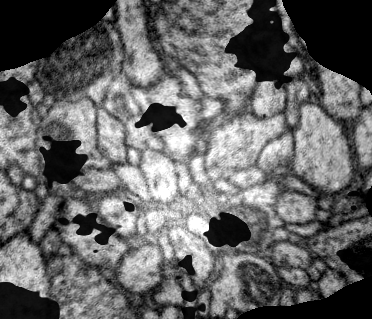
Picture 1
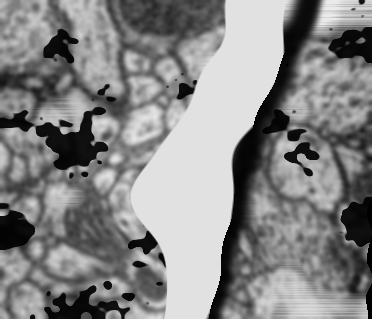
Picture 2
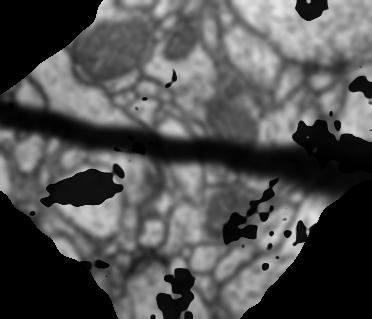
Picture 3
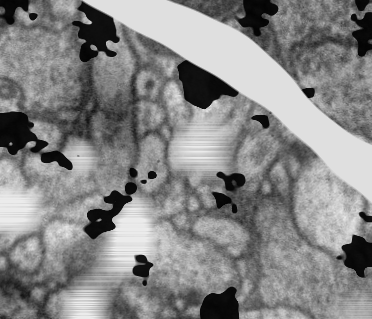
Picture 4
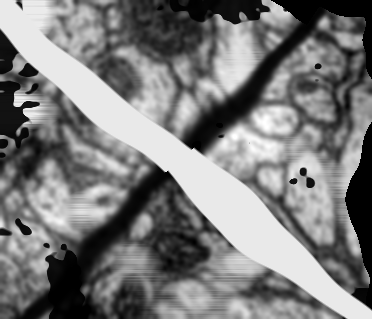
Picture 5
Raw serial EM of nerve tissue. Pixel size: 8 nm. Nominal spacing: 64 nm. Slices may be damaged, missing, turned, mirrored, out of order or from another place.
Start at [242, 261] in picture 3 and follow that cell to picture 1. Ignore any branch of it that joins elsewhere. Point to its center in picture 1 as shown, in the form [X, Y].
[296, 276]

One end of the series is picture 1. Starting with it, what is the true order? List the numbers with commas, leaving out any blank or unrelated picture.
1, 5, 4, 2, 3

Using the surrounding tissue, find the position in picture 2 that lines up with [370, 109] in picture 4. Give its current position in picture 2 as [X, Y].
[323, 99]

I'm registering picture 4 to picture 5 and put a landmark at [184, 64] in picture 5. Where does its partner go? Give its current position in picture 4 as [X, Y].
[163, 60]

